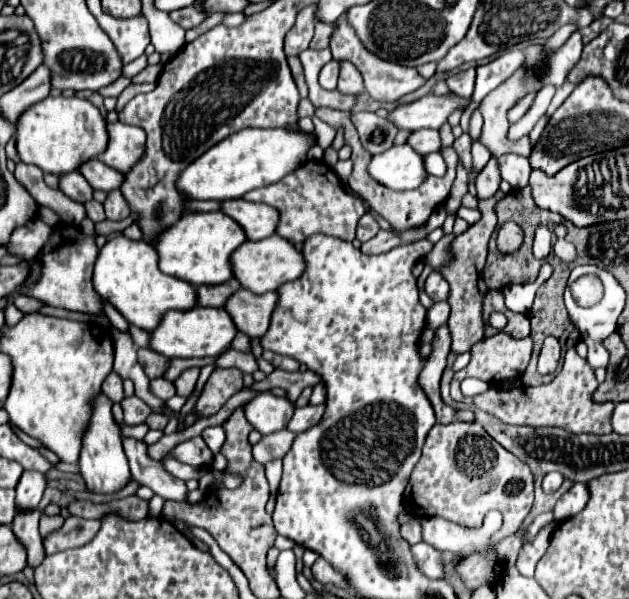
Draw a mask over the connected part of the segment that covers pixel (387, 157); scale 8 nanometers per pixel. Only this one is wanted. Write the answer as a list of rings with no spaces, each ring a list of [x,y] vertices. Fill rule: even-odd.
[[[395,145],[383,153],[373,155],[367,173],[373,181],[393,191],[417,189],[427,177],[423,157],[409,145]]]

